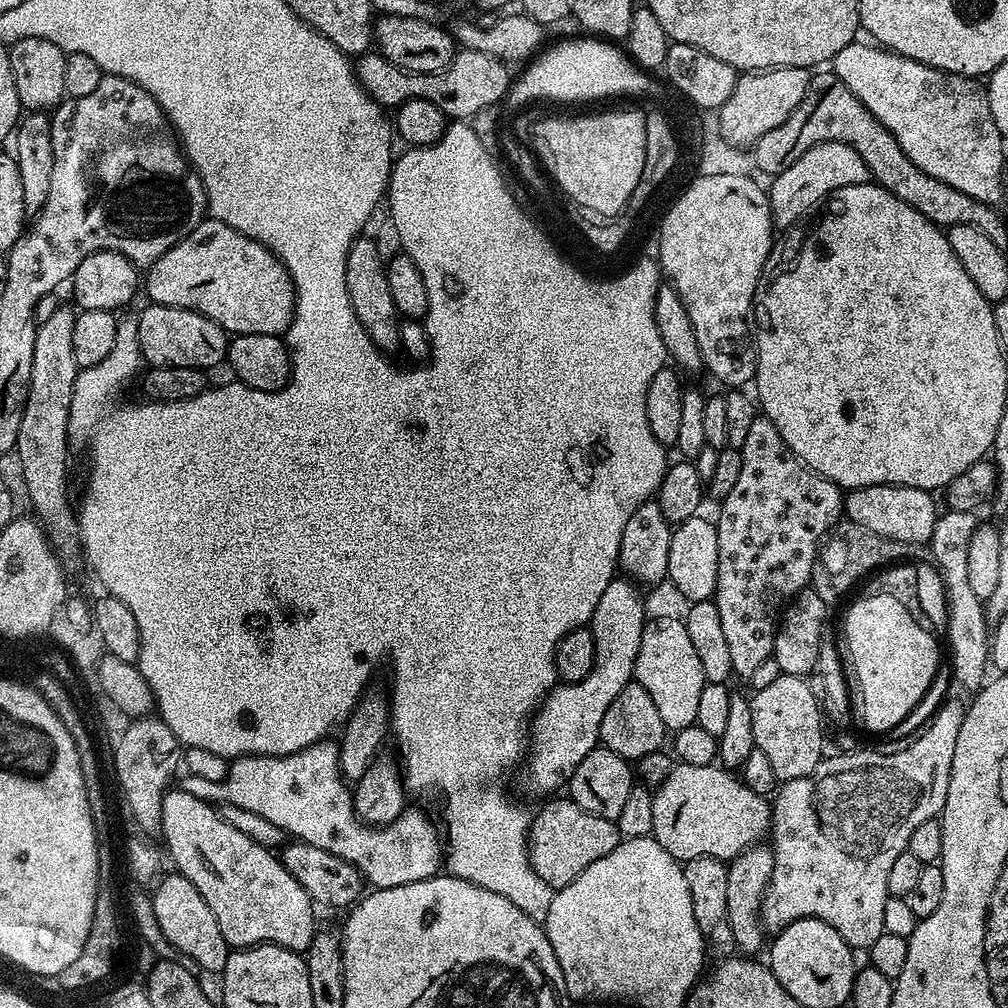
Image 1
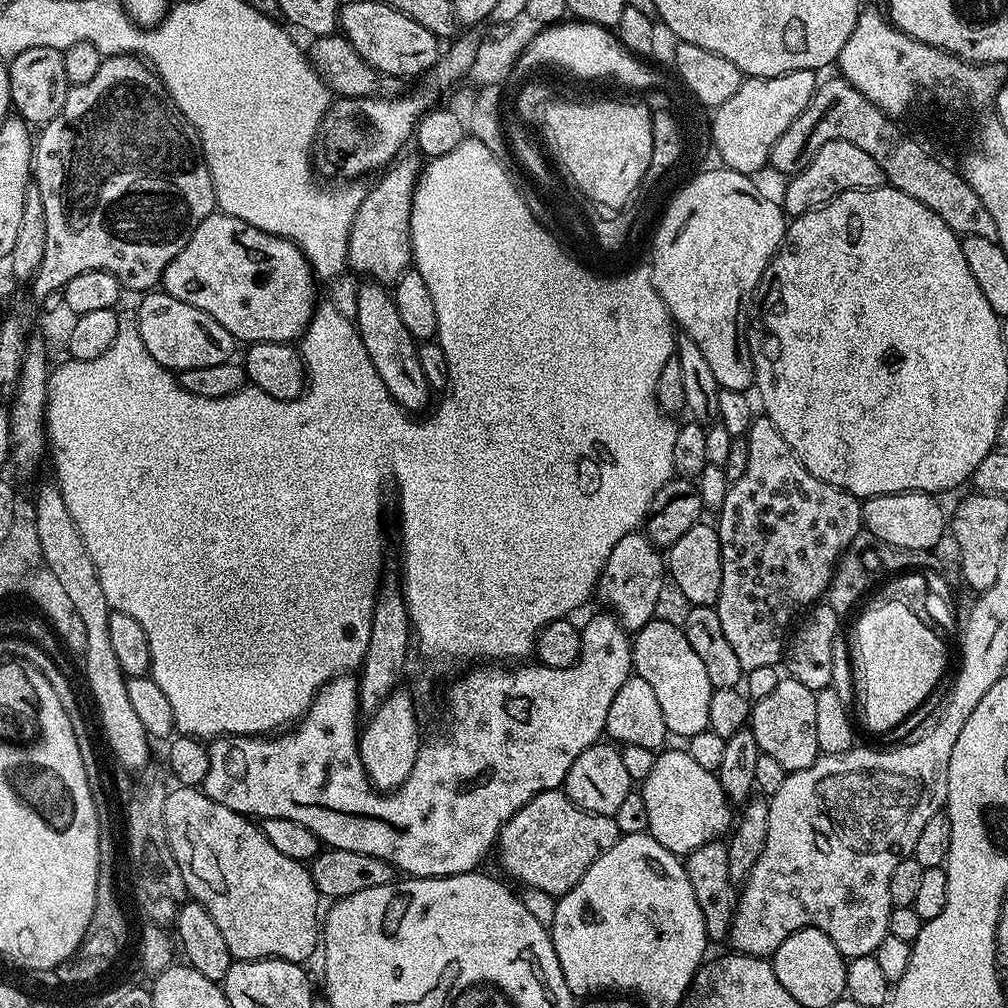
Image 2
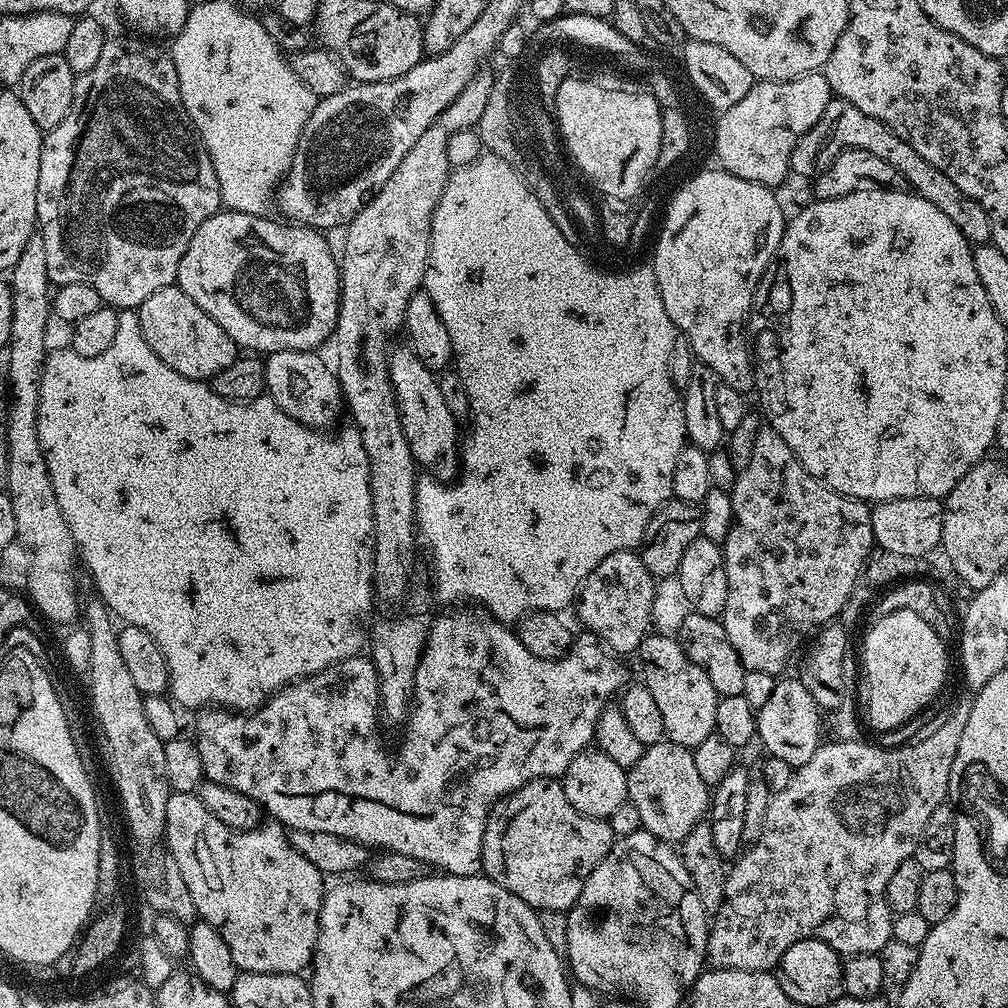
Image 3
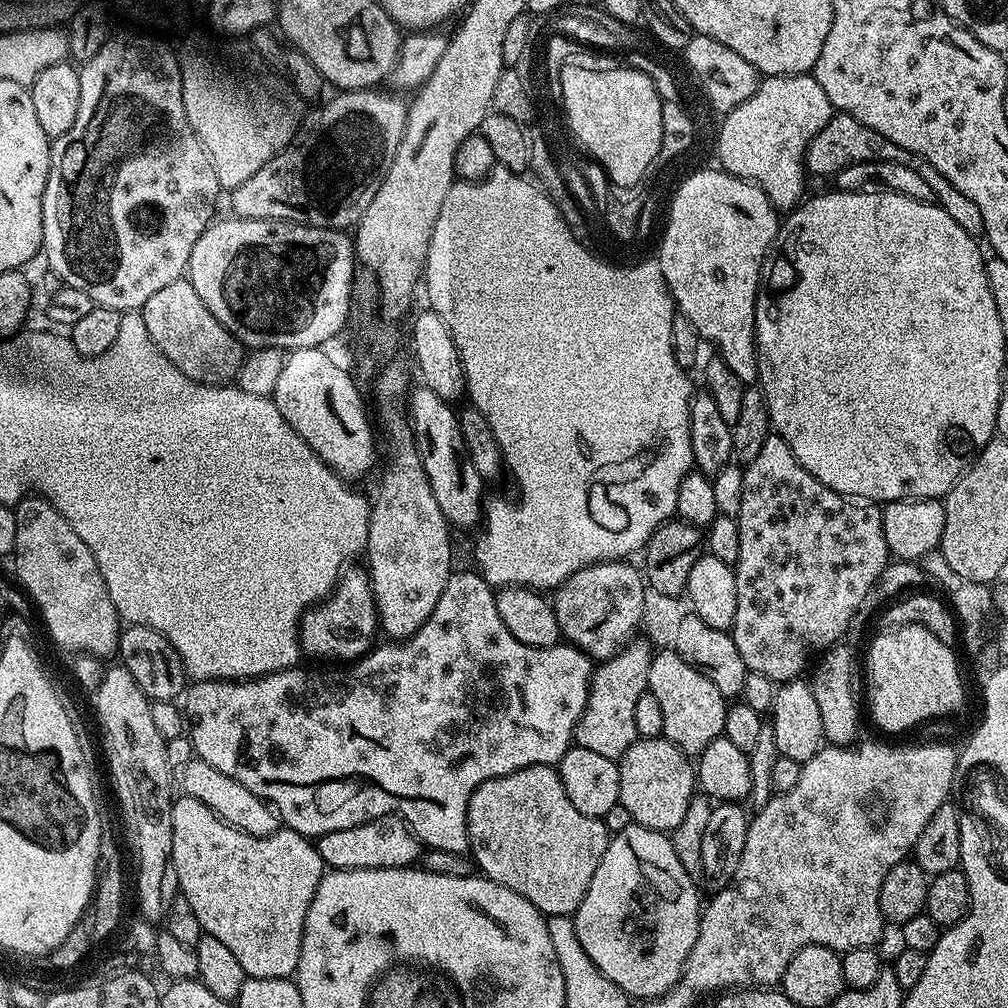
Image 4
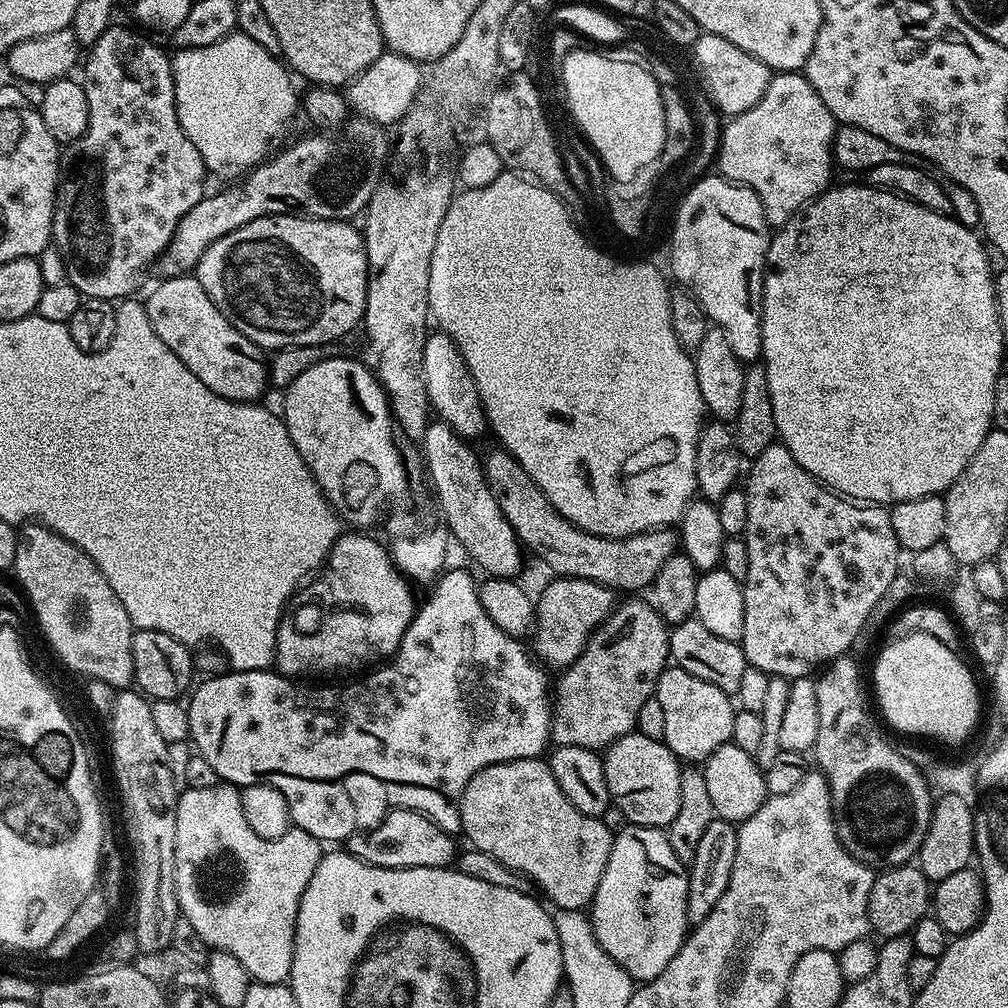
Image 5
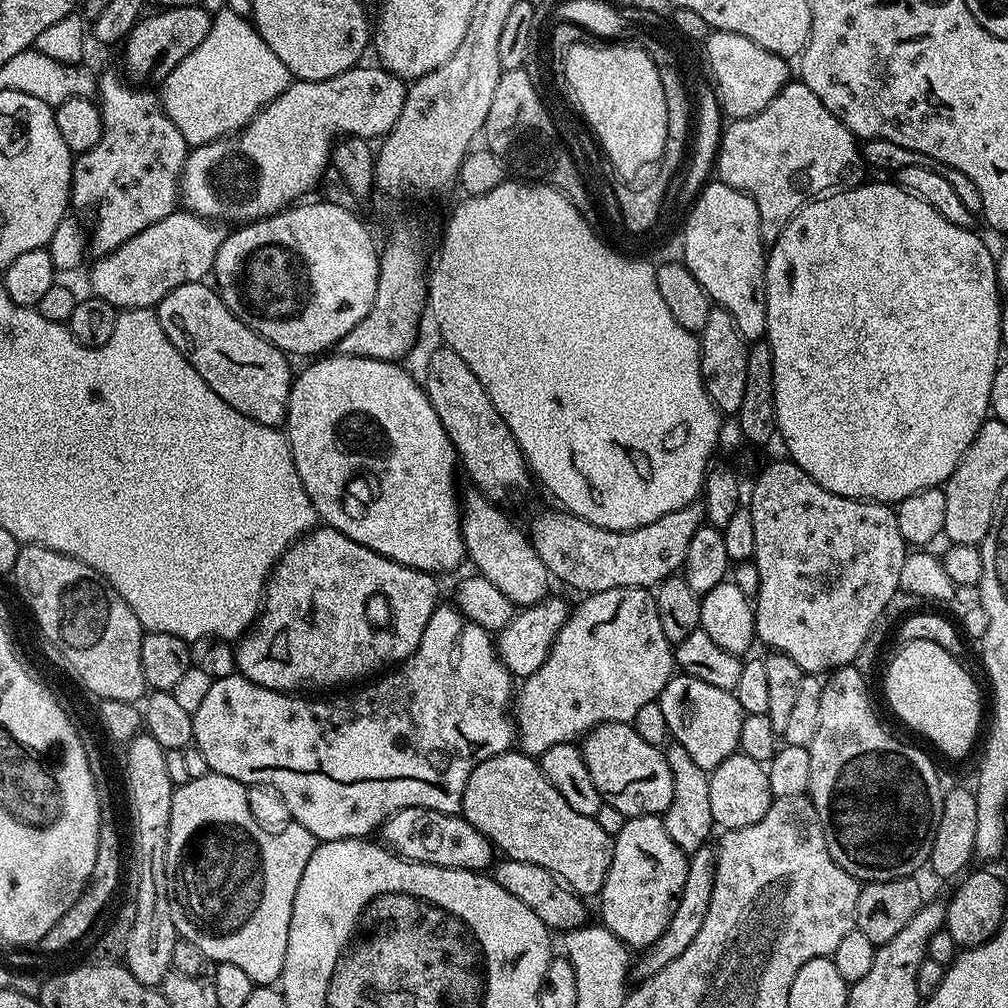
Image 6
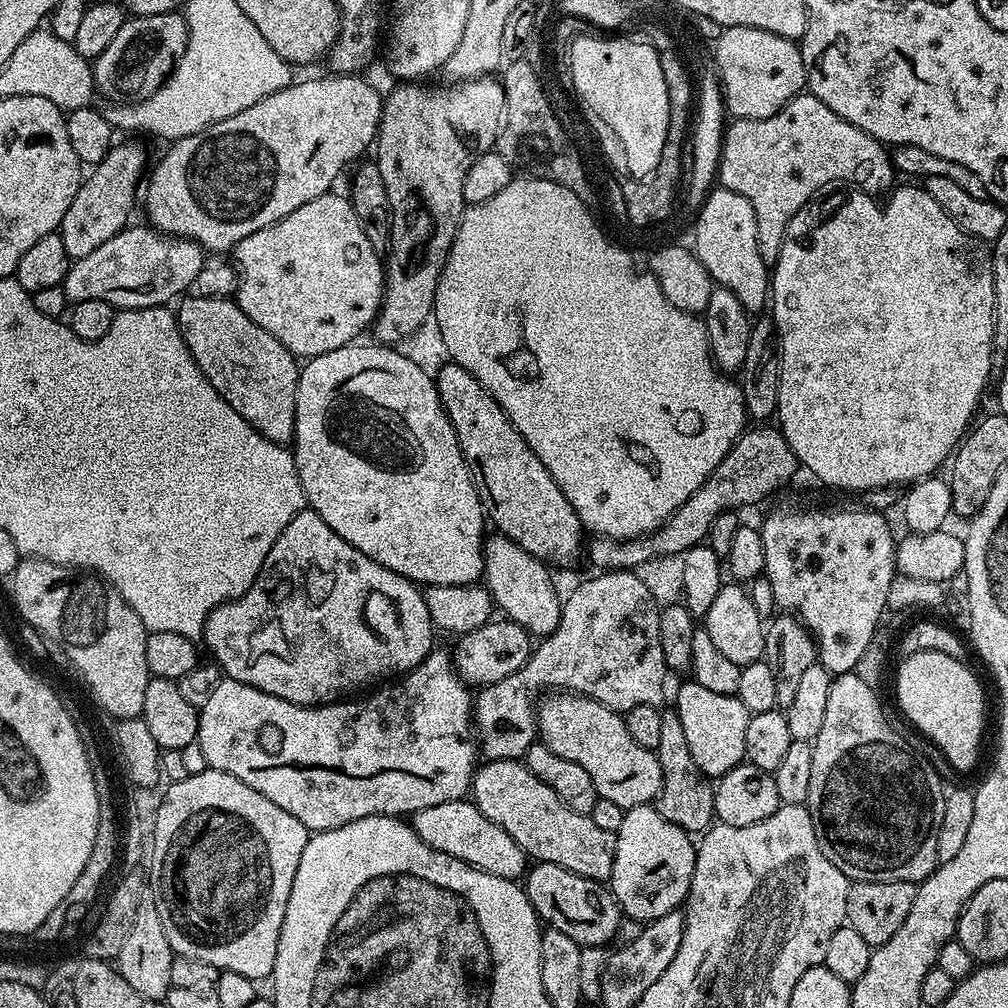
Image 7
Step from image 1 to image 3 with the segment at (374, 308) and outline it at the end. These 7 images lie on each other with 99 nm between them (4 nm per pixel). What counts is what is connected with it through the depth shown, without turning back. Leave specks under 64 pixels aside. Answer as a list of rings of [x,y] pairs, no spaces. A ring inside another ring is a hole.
[[[393,347],[388,353],[390,382],[394,386],[396,405],[400,411],[402,430],[410,446],[410,454],[421,469],[427,470],[435,479],[451,482],[458,476],[457,420],[450,414],[442,399],[437,373],[431,372],[412,352],[411,347]]]

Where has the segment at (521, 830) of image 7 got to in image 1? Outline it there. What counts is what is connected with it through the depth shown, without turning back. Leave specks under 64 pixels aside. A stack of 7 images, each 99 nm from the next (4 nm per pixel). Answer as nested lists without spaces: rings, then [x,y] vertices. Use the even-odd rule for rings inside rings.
[[[560,798],[549,799],[552,801],[540,813],[532,816],[532,827],[528,830],[530,866],[534,866],[538,878],[542,878],[542,882],[546,882],[554,890],[565,888],[570,882],[574,882],[574,878],[578,878],[578,874],[582,874],[582,870],[586,870],[590,862],[598,862],[598,858],[606,858],[606,854],[610,854],[610,850],[614,850],[614,846],[618,846],[622,839],[614,820],[607,820],[598,814],[590,814],[570,798],[556,799]]]

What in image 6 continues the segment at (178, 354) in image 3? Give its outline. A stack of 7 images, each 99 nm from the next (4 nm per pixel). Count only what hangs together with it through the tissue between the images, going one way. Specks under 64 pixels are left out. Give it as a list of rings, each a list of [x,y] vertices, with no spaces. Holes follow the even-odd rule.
[[[204,282],[183,284],[170,290],[170,294],[166,294],[166,298],[155,305],[154,311],[158,322],[162,322],[162,330],[166,330],[166,338],[178,351],[183,352],[190,366],[202,374],[202,382],[206,382],[206,386],[210,386],[210,390],[214,390],[222,402],[234,406],[238,414],[246,414],[246,418],[254,422],[280,428],[288,415],[288,399],[294,379],[294,368],[288,365],[289,357],[281,348],[250,330],[250,326],[246,326],[246,322],[237,318],[228,309],[226,302],[222,302],[219,291],[212,286],[207,288],[206,285]]]

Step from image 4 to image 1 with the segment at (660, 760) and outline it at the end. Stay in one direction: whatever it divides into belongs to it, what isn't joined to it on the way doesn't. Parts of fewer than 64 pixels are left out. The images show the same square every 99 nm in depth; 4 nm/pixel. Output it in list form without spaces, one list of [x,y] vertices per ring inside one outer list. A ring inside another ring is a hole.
[[[677,763],[654,792],[652,836],[681,862],[703,856],[731,862],[750,845],[761,843],[771,826],[771,803],[723,766]]]

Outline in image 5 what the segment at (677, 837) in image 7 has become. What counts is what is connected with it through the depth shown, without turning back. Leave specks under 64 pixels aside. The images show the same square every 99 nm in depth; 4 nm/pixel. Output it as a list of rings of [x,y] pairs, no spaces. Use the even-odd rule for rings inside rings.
[[[629,824],[621,832],[612,837],[610,862],[606,862],[606,870],[602,874],[602,882],[598,882],[598,890],[590,905],[590,919],[594,938],[598,938],[598,946],[630,974],[633,981],[647,982],[658,978],[666,966],[670,966],[670,958],[680,953],[680,948],[690,932],[688,915],[686,914],[686,898],[688,897],[688,870],[685,864],[670,850],[667,831],[648,828],[644,824]]]

